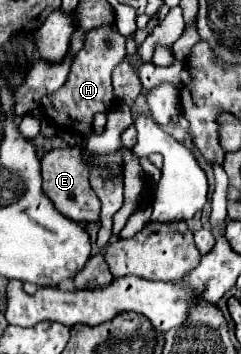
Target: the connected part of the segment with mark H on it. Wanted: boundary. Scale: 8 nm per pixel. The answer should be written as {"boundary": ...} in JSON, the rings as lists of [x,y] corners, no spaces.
{"boundary":[[[101,26],[101,28],[90,31],[86,35],[83,50],[79,52],[79,56],[75,56],[75,60],[71,64],[71,72],[69,72],[63,88],[59,88],[57,92],[43,98],[41,106],[43,106],[45,114],[59,128],[63,126],[67,130],[87,134],[93,114],[109,112],[115,104],[111,76],[114,68],[123,62],[126,55],[126,40],[115,28]]]}

